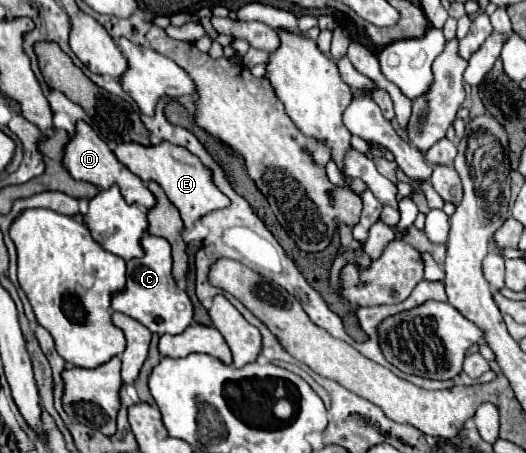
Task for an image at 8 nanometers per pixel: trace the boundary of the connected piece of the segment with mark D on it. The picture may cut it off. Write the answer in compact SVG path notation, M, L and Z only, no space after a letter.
M82 120L76 122L76 134L70 136L70 140L64 146L62 164L72 174L74 180L84 180L84 182L90 182L90 184L94 184L98 188L110 188L112 184L118 184L120 194L124 194L124 200L128 204L138 204L138 206L142 206L146 210L156 204L156 200L154 200L152 192L146 188L146 184L138 176L134 176L124 164L120 164L116 160L116 156L112 154L112 150L106 146L106 142L100 140L98 134Z

